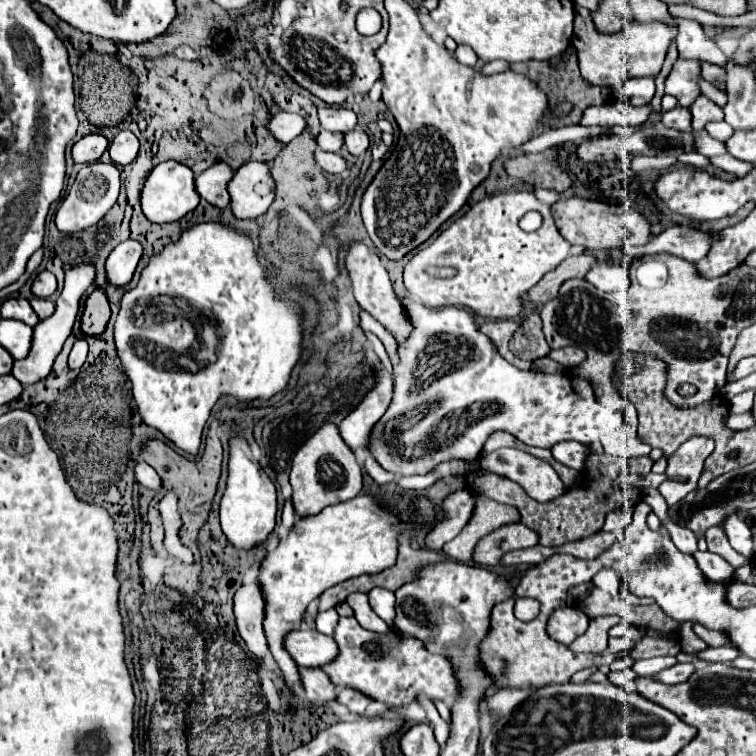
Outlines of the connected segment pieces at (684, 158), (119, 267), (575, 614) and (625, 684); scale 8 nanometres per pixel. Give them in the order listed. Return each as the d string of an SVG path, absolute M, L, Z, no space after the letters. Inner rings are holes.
M694 152L694 154L680 154L678 162L690 164L690 166L696 166L696 168L708 168L710 166L710 160L706 156L698 154L698 152Z
M126 240L118 244L108 260L106 260L106 272L108 272L108 282L114 286L124 286L132 280L132 274L136 270L136 264L142 256L142 244L136 240Z
M562 606L550 614L546 632L552 640L560 644L570 644L586 632L588 622L590 618L578 606Z
M618 670L618 672L608 672L608 682L614 686L620 686L624 690L632 690L634 688L634 680L636 680L636 672L630 670Z

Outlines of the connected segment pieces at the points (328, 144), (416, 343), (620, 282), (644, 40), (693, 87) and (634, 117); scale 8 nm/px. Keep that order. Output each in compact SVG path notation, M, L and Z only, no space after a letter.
M320 130L318 134L318 146L326 152L338 152L344 146L344 134L342 132L326 132Z
M404 300L414 318L414 334L398 346L400 364L394 368L394 398L390 410L374 426L370 452L382 468L398 474L426 474L446 460L478 462L482 446L492 432L510 432L528 446L552 448L564 440L590 442L598 440L596 416L600 404L592 384L568 370L568 374L548 374L534 370L518 370L510 366L496 350L494 342L480 332L476 314L466 308L424 308L414 300Z
M622 264L596 266L584 276L584 280L602 292L616 292L616 290L630 288L630 274L628 268Z
M574 6L574 38L572 44L578 52L580 72L586 82L596 86L610 86L614 92L622 88L622 84L628 78L640 78L640 76L652 76L656 78L662 70L664 58L668 54L668 48L672 40L678 36L678 24L666 24L666 22L648 22L648 24L626 24L616 34L602 34L596 30L592 22L592 12Z
M676 60L670 76L666 78L666 94L678 99L678 105L690 108L700 92L700 64L694 60Z
M614 102L610 106L586 108L582 116L582 126L606 126L606 128L636 128L642 126L652 114L652 106L632 106L624 102Z

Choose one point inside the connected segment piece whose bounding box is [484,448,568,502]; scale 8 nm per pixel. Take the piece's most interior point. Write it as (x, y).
(540, 480)

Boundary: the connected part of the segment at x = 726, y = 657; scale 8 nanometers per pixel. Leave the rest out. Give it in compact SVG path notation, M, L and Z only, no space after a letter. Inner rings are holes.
M720 646L720 648L706 648L702 652L696 652L696 656L706 662L732 662L734 658L740 656L740 652L736 646Z

